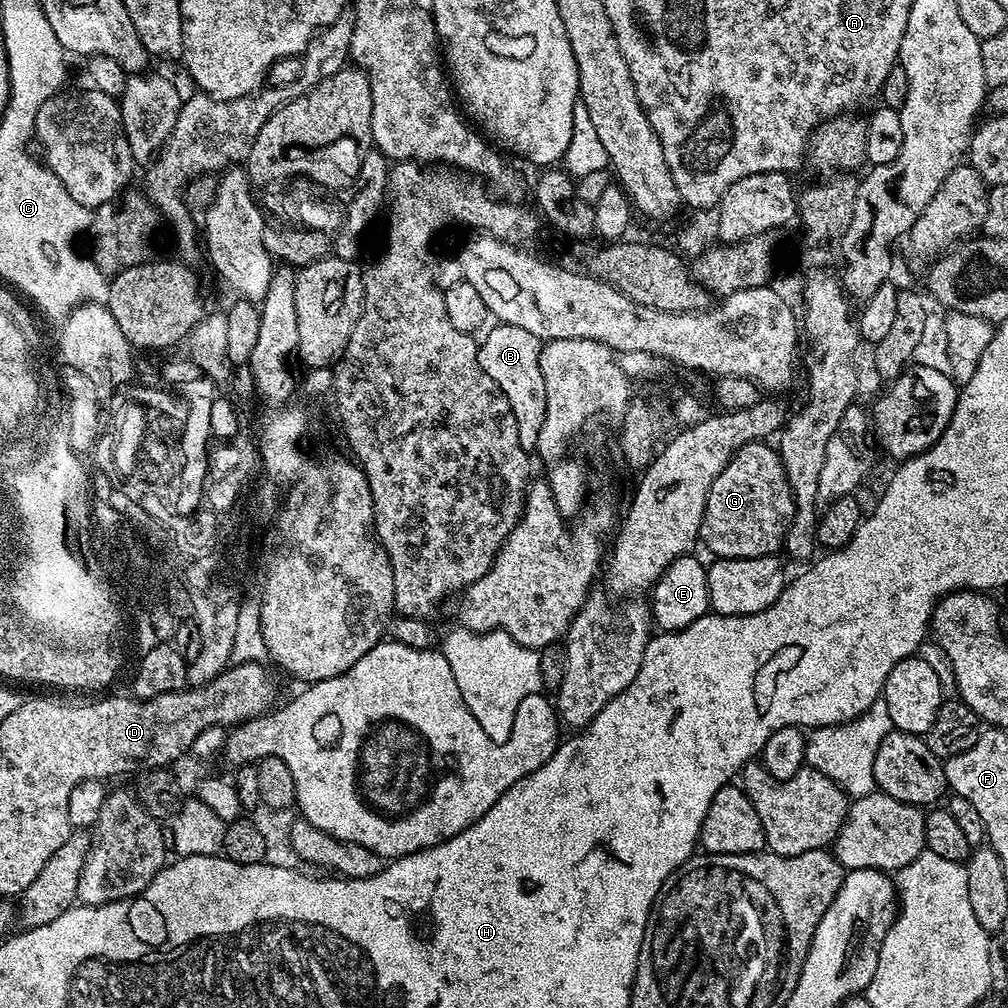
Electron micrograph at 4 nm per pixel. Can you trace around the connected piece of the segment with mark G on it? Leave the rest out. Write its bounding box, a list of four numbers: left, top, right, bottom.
[700,442,796,560]

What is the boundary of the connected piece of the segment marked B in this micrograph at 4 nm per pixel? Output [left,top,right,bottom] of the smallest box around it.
[476,323,546,450]

